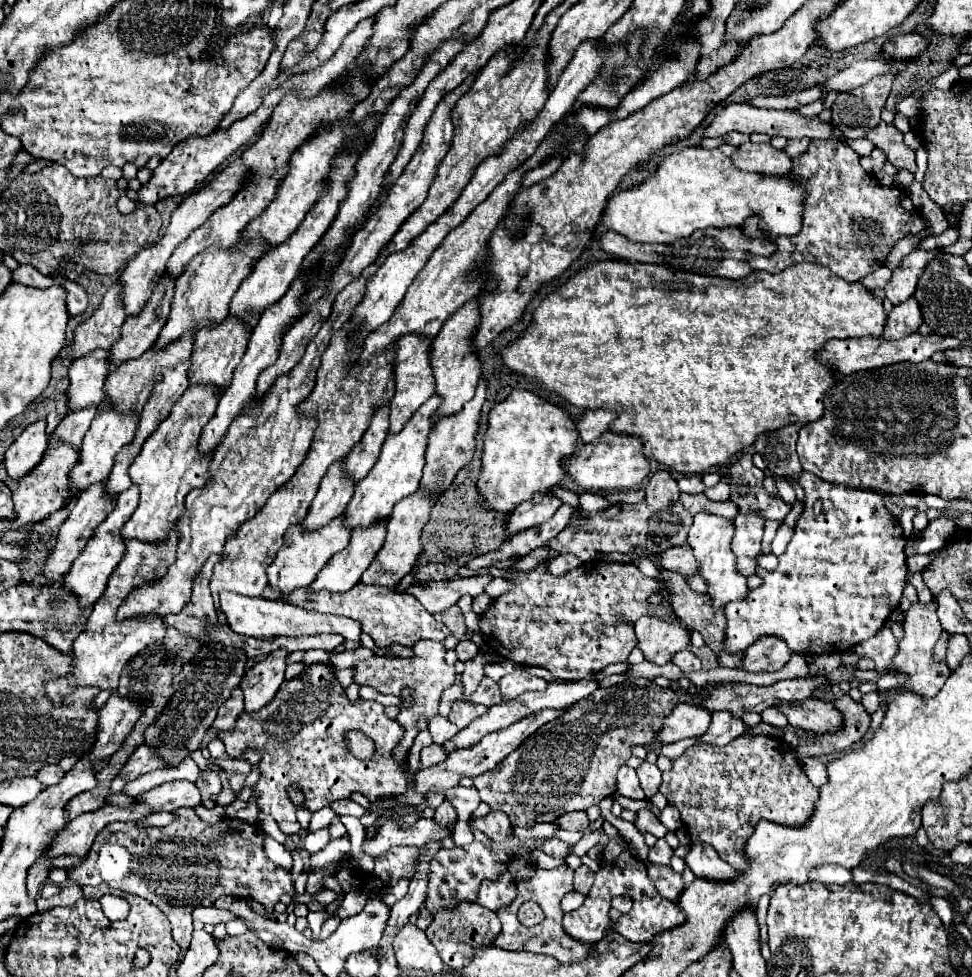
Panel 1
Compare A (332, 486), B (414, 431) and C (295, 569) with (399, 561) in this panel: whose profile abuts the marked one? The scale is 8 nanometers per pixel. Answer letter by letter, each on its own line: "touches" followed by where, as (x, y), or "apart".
A: apart
B: touches (398, 501)
C: apart

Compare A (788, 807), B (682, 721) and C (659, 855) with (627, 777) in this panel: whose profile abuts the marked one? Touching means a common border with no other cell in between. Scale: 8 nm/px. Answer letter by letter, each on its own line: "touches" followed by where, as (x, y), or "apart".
A: apart
B: apart
C: apart

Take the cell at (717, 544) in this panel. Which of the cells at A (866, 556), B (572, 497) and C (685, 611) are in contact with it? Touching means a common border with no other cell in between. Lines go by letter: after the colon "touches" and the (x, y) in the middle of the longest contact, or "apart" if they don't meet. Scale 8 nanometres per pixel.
A: touches (735, 599)
B: apart
C: touches (712, 606)

